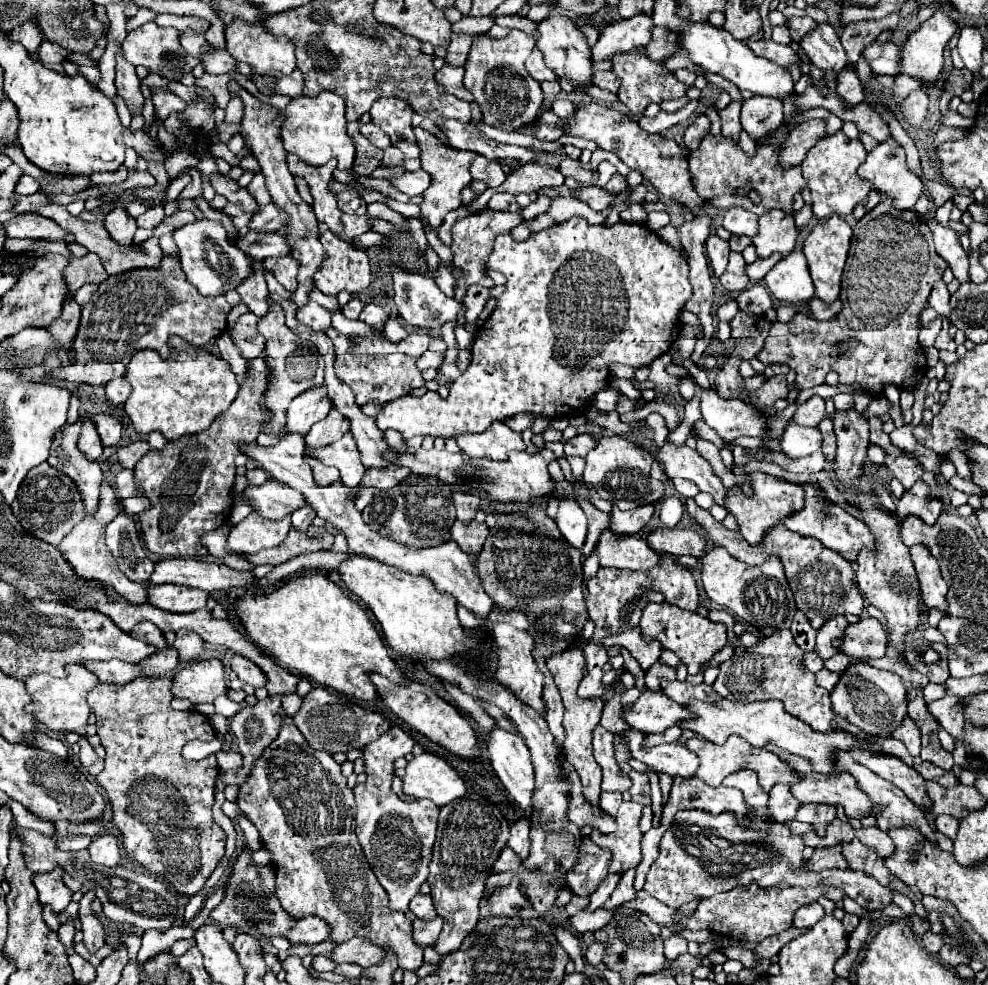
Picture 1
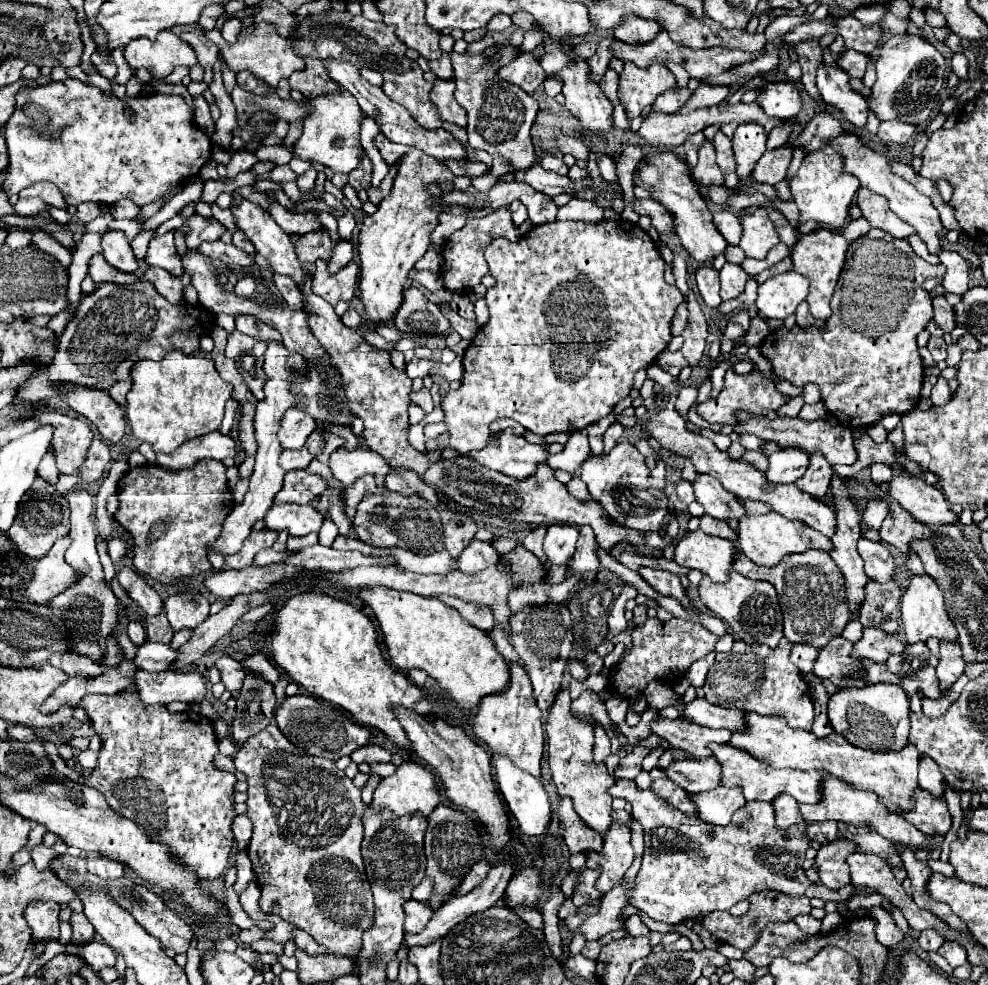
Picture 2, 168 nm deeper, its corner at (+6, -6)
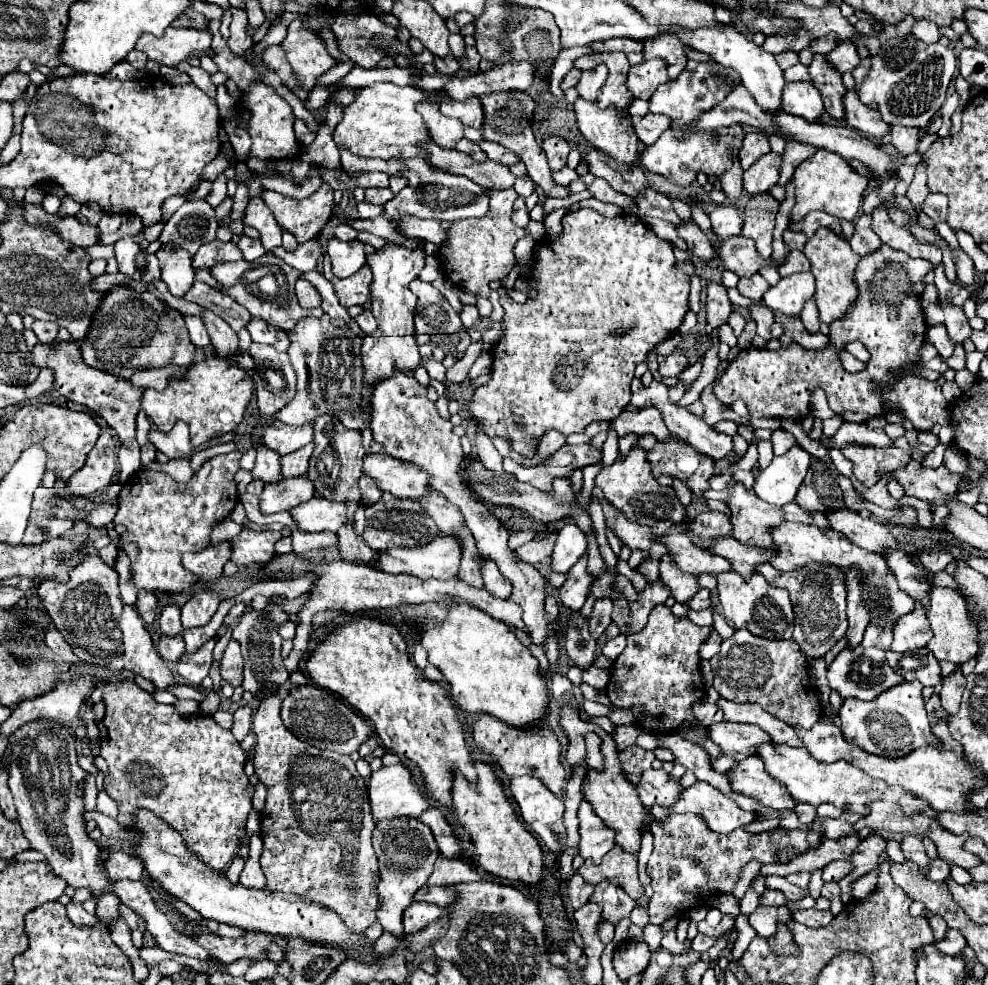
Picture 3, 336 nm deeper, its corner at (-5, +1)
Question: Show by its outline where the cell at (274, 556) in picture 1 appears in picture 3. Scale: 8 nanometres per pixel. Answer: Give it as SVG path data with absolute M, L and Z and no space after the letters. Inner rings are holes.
M437 537L431 543L423 547L413 547L413 549L391 549L387 553L379 553L383 557L381 569L387 573L407 573L415 575L419 579L455 579L459 573L459 563L461 563L461 545L455 539L447 537Z

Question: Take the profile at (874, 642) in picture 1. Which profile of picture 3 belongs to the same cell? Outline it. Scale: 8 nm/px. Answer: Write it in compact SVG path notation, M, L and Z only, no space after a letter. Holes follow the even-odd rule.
M917 605L913 613L903 615L899 619L899 623L895 625L895 637L893 637L891 651L907 653L907 651L921 649L931 641L931 637L933 637L933 633L931 633L929 621L925 617L925 609L921 605Z

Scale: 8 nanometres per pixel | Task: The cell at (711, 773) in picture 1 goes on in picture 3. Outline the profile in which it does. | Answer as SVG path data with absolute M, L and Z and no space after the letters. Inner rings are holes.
M763 745L763 749L759 749L759 757L765 761L765 767L771 773L771 777L785 783L785 787L789 789L789 793L793 795L795 801L805 801L805 803L811 803L811 805L831 803L845 813L869 815L869 803L871 801L892 799L893 803L901 805L903 813L907 813L907 815L923 813L927 817L935 817L935 819L939 817L939 813L933 811L927 801L919 799L911 791L907 791L899 785L887 785L881 779L873 779L867 773L855 769L853 765L847 765L845 761L819 763L803 747L795 749L795 747L789 747L789 745Z

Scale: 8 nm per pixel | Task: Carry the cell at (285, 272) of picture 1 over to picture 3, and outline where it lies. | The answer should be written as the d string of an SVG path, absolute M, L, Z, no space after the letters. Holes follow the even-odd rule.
M299 279L295 291L297 291L299 305L301 305L303 309L313 309L313 307L319 307L319 305L321 305L321 295L319 295L319 291L317 291L309 281Z

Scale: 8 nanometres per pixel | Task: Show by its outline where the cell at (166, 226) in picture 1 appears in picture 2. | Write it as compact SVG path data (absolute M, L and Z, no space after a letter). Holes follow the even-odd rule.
M174 230L168 234L162 234L162 236L154 236L150 240L148 252L146 252L146 262L150 266L160 266L174 276L184 274L180 258L176 254L176 246L174 246Z

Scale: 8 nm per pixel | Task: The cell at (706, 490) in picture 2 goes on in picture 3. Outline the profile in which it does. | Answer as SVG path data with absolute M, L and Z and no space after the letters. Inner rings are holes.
M735 485L731 489L729 499L731 509L731 523L733 523L733 537L739 543L775 549L771 531L779 527L783 519L783 511L779 507L767 505L759 497L755 497L753 489L745 489L743 485Z

